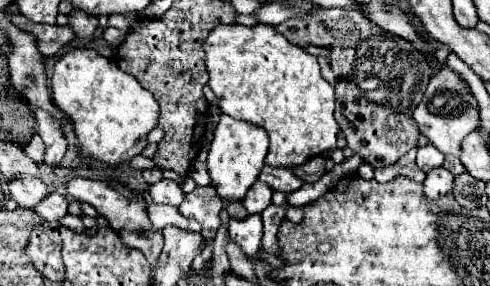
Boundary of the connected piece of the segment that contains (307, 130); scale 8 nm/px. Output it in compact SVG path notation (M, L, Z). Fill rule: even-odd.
M262 23L252 29L244 25L218 25L208 35L204 53L204 65L210 75L208 85L214 91L222 113L266 129L270 137L266 165L292 169L306 163L310 157L336 149L340 127L334 119L334 87L320 75L320 65L314 55L288 43L280 33L274 31L274 27Z

